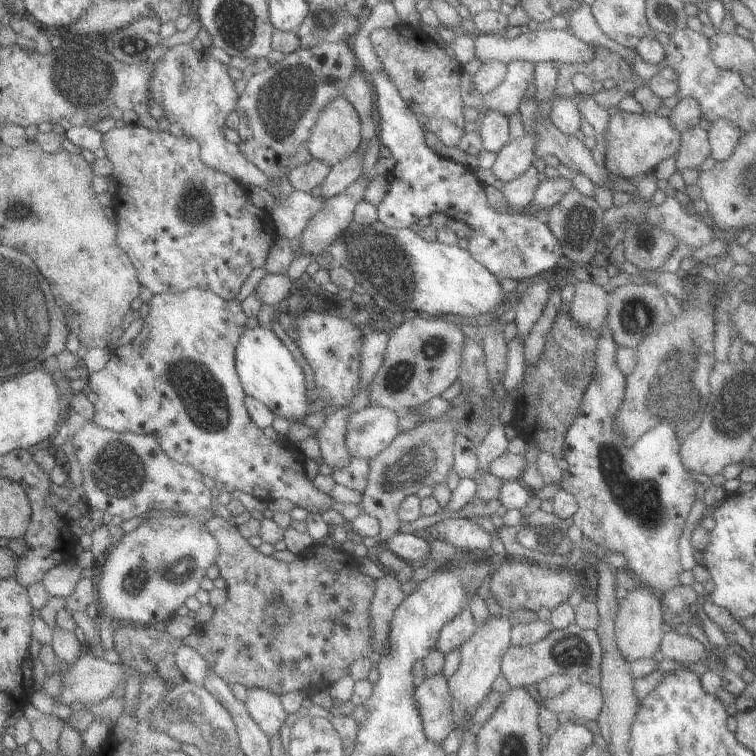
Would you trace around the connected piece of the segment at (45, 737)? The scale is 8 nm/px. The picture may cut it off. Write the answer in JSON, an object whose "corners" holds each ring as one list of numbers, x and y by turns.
{"corners":[[30,703,22,708,22,715,29,721,31,742,35,742,43,753,56,752,57,739,64,725,60,715,46,715,37,711]]}

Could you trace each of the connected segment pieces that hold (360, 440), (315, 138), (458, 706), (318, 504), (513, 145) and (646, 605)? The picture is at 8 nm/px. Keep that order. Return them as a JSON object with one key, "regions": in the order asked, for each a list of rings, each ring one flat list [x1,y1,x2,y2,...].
{"regions":[[[373,405,352,411,346,420,344,443,350,457,371,460,398,433,396,412]],[[341,94,330,100,318,114,305,145,312,159,318,160,330,168,330,166,357,150,361,139,358,114]],[[489,615,485,622,481,626,476,627,474,633,462,645,458,646,459,664,450,676,446,677,453,730,457,730,458,733,468,727,473,729,470,718,475,709,482,704,483,698,491,692,491,683,500,673,502,654,511,645,511,627,511,622,509,622,507,615]],[[189,287,175,294,159,293,153,295,148,301,147,314,142,320,141,330,139,330,134,340,120,345,118,348,111,348,109,360,107,360,105,366,101,370,88,373,87,390,97,396,97,400,92,404,94,413,91,421,93,421,93,424,116,433,130,432,138,435,153,435,167,458,192,466,202,476,209,476,209,478,213,479,214,486,219,492,241,491,264,501,289,500,291,506,304,508,307,512,321,512,331,509,331,504,333,504,334,500,329,495,323,494,319,489,316,489,309,478,306,477,304,463,301,463,301,458,297,458,297,450,285,448,285,446,277,444,276,440,265,437,263,431,251,422,245,410,243,399,246,394,243,392,234,369,234,350,239,335,246,329,245,320,247,320,240,304,234,299,225,300,215,293,197,287]],[[525,133,519,138,511,138,505,146,496,151,490,168,495,179,506,183,517,178,534,160,533,137]],[[638,583,627,591,627,594,624,594,622,599,618,599,618,607,616,608,614,618,615,646,627,664,637,659,653,658,654,652,658,650,659,641,664,633,661,629,663,613,659,597,653,594,647,587,643,587]]]}

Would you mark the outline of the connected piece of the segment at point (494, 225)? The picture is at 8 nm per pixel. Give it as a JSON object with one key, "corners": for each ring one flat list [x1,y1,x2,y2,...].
{"corners":[[383,70,367,75,370,85,373,87,375,104,380,116,379,134,377,143,388,148,395,164,390,171,386,172,388,189,375,209,376,220,386,227,404,229,423,217,428,217,433,212,443,212,446,217,460,220,469,226,470,235,467,238,466,251,471,258,478,262,498,279,511,278,523,280,531,276,545,275,555,266,557,258,561,256,560,242,551,234,546,223,538,218,515,212,495,212,485,200,484,184,479,182,473,170,465,170,464,165,455,163,453,160,434,153,425,145,423,130,417,117,407,108,405,102,399,96,397,89,388,79]]}

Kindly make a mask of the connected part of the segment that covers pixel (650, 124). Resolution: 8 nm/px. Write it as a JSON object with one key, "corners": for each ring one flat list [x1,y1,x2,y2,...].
{"corners":[[618,111,609,116,602,139,604,167,612,175,627,179,651,173,658,162,675,156,680,143,680,132,671,128,667,117,659,117,647,111,643,111,642,114]]}

